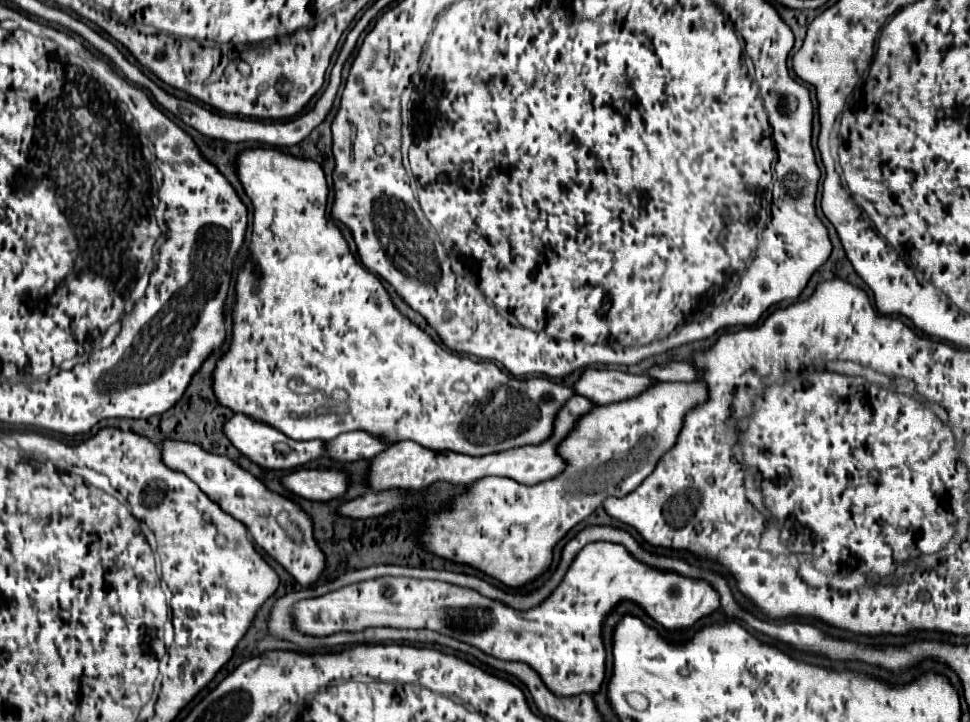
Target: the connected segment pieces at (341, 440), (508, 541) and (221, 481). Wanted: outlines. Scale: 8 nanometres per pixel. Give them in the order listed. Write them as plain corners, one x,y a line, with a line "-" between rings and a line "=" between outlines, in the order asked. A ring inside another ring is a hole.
363,430
341,434
339,438
327,442
327,454
333,460
341,462
355,462
361,458
375,458
377,454
385,452
391,444
383,436
373,436
=
659,382
659,386
655,386
655,390
647,390
643,398
631,398
631,402
617,402
615,406
599,406
599,410
591,410
591,414
583,416
573,434
561,442
559,454
563,454
563,460
567,460
567,470
563,476
533,486
519,484
511,478
481,478
469,488
467,494
455,498
451,510
427,514
421,542
429,552
455,562
471,564
501,580
505,586
523,586
549,568
553,546
575,524
585,520
597,506
601,506
607,496
623,496
635,490
655,470
661,456
675,446
685,416
707,400
709,390
705,382
=
165,440
161,450
163,450
163,462
167,462
167,466
187,474
227,514
241,520
247,526
247,530
251,532
255,544
261,546
273,560
277,560
303,588
313,586
319,580
321,572
327,566
327,558
313,538
313,518
297,502
293,502
291,498
285,498
281,494
271,492
259,478
255,478
251,472
241,468
231,458
211,454
211,452
203,450
201,446
177,442
177,440
-
281,512
287,512
291,516
291,520
297,522
299,528
303,530
303,542
301,544
295,544
293,540
289,540
285,536
283,528
277,522
277,516

